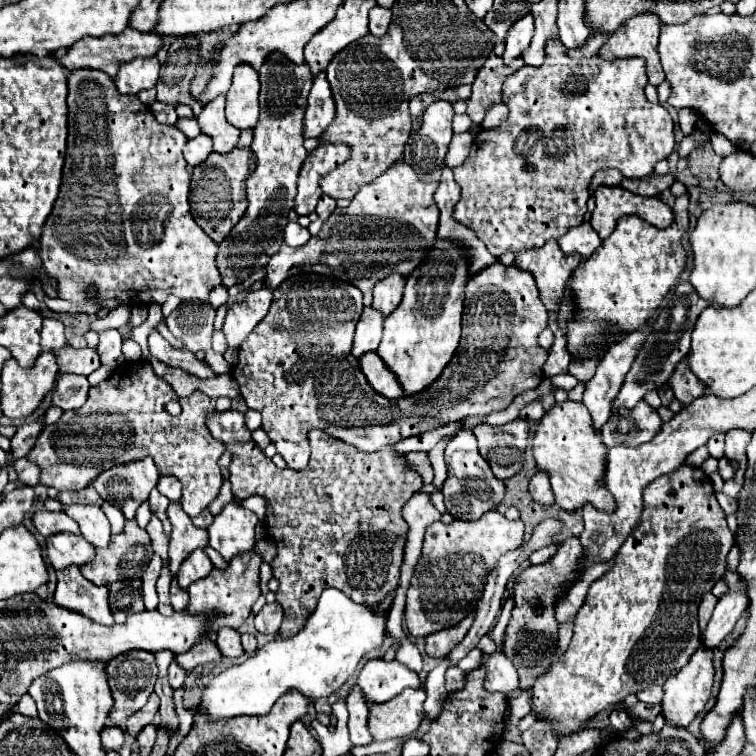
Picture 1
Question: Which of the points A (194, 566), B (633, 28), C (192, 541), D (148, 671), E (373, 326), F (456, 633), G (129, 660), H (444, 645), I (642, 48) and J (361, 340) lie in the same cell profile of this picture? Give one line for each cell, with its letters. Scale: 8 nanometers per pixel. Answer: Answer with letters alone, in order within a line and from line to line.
A
B I
C
D G
E J
F H

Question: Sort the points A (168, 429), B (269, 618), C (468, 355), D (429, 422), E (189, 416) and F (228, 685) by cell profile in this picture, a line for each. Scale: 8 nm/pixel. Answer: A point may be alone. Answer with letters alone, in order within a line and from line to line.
A E
B
C D
F

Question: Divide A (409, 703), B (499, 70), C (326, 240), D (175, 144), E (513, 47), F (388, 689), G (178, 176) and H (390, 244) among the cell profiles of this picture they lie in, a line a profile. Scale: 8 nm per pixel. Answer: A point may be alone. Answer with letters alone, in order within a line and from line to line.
A
B
C H
D G
E
F

